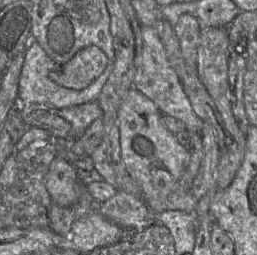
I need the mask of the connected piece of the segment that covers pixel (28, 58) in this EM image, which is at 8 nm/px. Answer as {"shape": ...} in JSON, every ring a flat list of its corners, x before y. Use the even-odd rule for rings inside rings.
{"shape":[[30,37,24,52,16,107,17,105,41,105,52,109,62,109,96,101,113,69,113,62,109,60,104,72,86,88,81,90,66,88,50,79,49,74,58,68,58,64,51,59,36,40]]}

